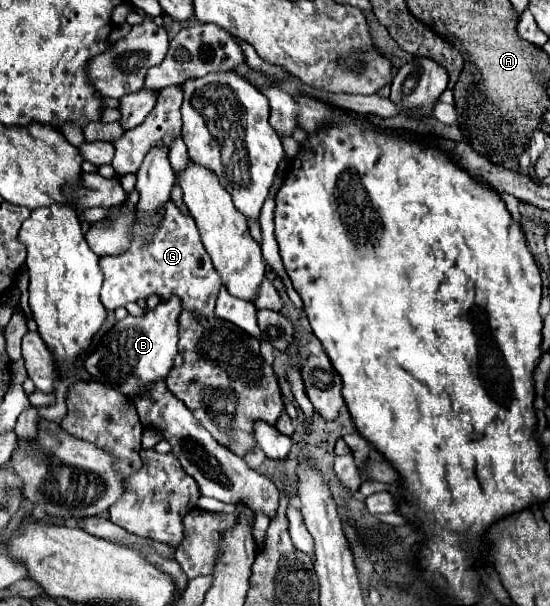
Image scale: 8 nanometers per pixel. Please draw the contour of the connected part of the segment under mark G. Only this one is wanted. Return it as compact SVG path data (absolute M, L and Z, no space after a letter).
M173 202L167 204L165 220L157 230L135 222L131 248L119 256L101 258L99 266L105 276L101 288L101 304L109 312L125 306L127 302L137 302L139 298L159 294L161 300L179 296L185 310L209 316L215 310L215 300L219 288L223 286L219 272L215 270L201 242L195 220L189 214L181 214Z

